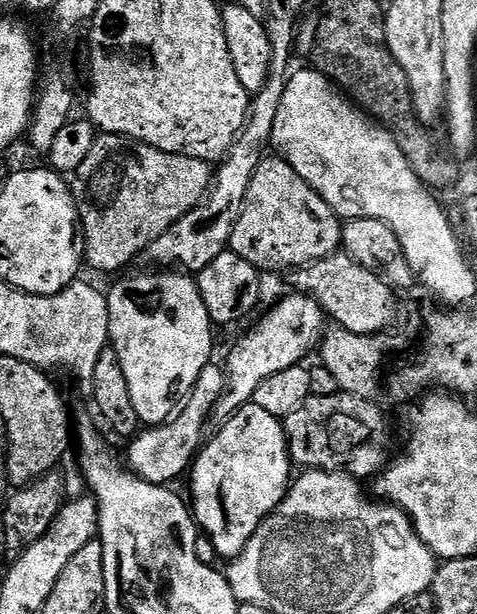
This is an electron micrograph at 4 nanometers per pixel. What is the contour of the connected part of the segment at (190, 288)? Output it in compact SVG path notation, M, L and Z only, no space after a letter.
M155 270L139 275L143 276L131 276L107 292L111 331L109 344L115 349L117 358L121 358L140 425L154 426L165 424L176 415L177 409L201 378L201 370L212 363L211 347L215 344L215 336L211 333L213 325L209 310L205 310L205 302L201 302L199 285L190 275L179 270Z

